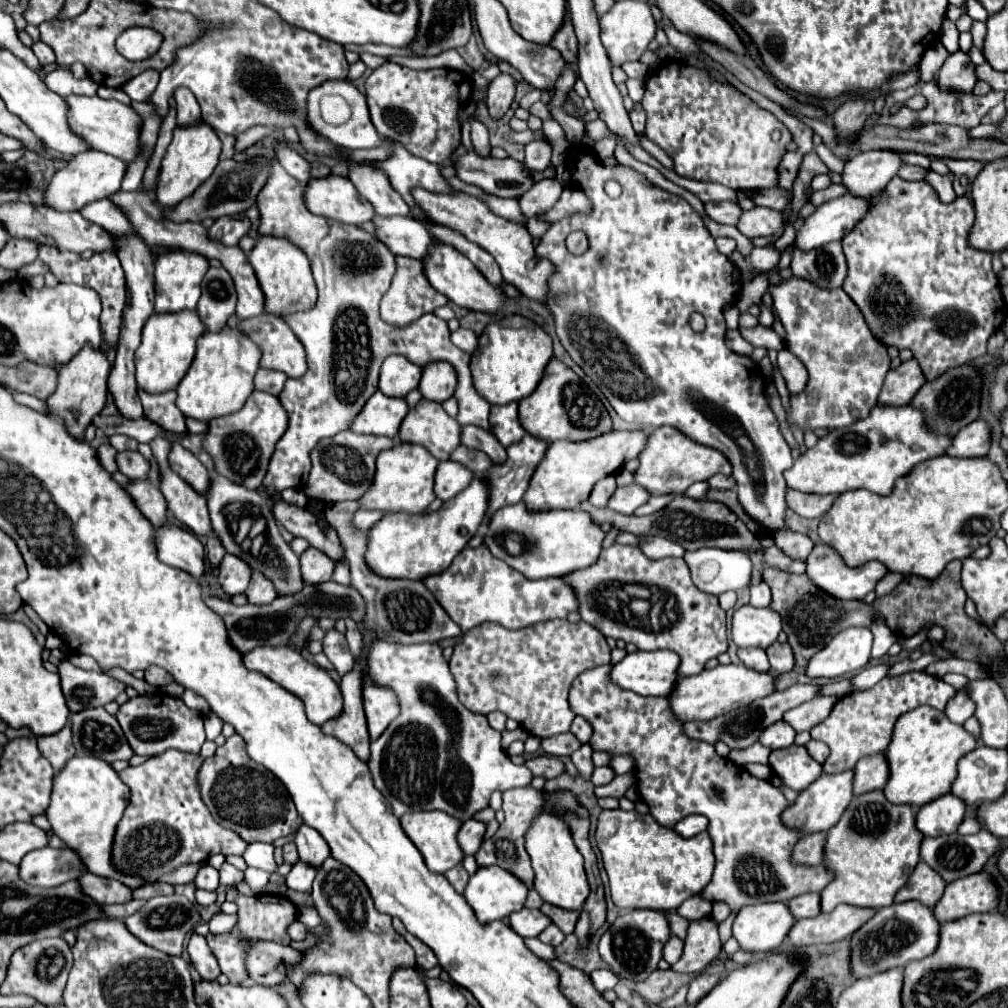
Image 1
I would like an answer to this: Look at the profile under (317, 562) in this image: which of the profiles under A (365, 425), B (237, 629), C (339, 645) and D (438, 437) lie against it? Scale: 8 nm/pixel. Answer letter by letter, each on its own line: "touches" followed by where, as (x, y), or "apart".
A: apart
B: touches (316, 583)
C: apart
D: apart

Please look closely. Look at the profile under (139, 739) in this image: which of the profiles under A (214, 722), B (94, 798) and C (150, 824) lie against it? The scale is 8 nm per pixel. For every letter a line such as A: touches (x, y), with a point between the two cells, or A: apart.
A: touches (204, 728)
B: apart
C: touches (176, 749)

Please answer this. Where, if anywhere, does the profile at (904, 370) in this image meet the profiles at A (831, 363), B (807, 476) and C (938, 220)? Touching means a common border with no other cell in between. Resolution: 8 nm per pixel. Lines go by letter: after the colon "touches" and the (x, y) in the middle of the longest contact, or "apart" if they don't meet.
A: touches (882, 386)
B: touches (893, 405)
C: touches (921, 368)

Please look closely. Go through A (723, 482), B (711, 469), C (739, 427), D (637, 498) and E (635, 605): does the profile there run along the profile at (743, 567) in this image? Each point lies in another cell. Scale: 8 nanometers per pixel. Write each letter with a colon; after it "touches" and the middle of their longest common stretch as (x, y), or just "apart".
A: apart
B: apart
C: apart
D: apart
E: touches (693, 581)

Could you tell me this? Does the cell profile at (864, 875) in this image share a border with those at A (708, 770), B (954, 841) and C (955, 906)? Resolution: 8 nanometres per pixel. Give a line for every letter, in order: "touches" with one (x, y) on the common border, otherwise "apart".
A: touches (830, 875)
B: touches (919, 848)
C: apart

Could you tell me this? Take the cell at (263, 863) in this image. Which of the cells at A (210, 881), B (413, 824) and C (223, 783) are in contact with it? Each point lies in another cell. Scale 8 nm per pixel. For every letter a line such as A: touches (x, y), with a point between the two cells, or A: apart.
A: apart
B: apart
C: touches (261, 842)

